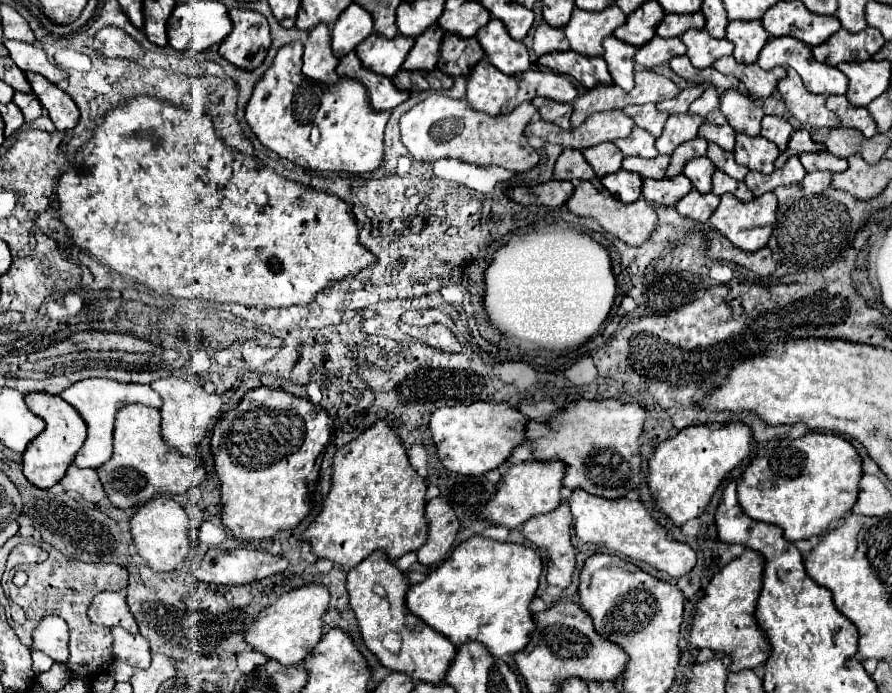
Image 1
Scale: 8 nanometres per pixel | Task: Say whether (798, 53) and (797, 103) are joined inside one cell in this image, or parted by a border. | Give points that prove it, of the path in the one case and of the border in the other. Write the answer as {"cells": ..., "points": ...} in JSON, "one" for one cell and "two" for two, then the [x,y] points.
{"cells":"two","points":[[787,69],[795,70],[799,74],[799,77],[802,79],[804,86],[806,86],[806,88],[811,93],[823,94],[827,97]]}

